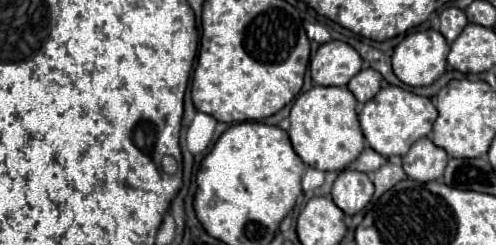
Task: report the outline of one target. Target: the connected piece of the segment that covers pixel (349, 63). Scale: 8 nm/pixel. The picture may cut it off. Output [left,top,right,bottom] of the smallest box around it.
[311,41,363,85]

